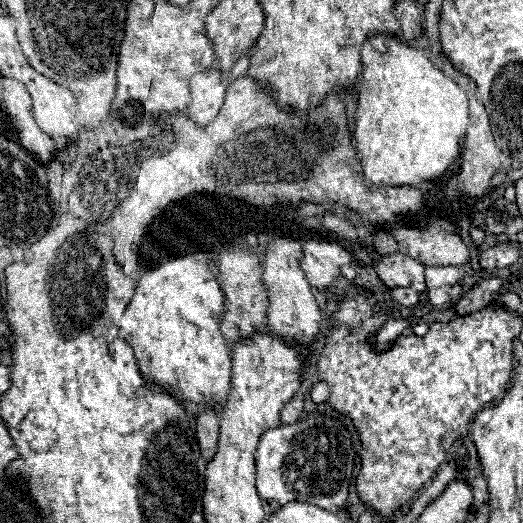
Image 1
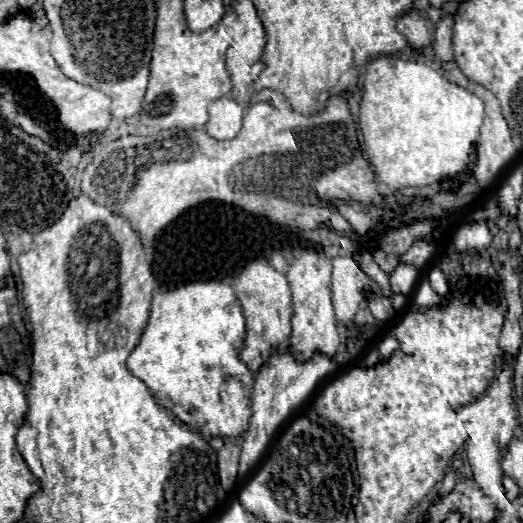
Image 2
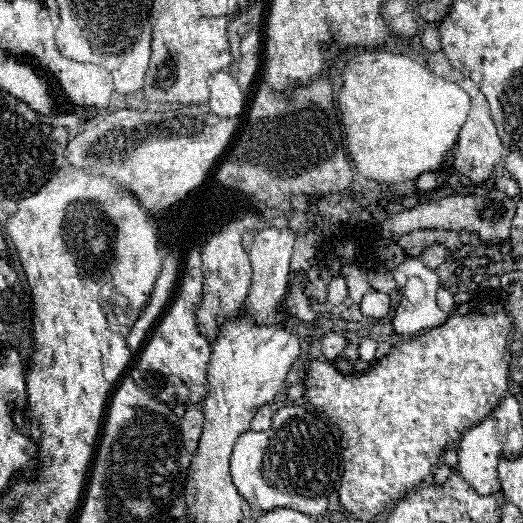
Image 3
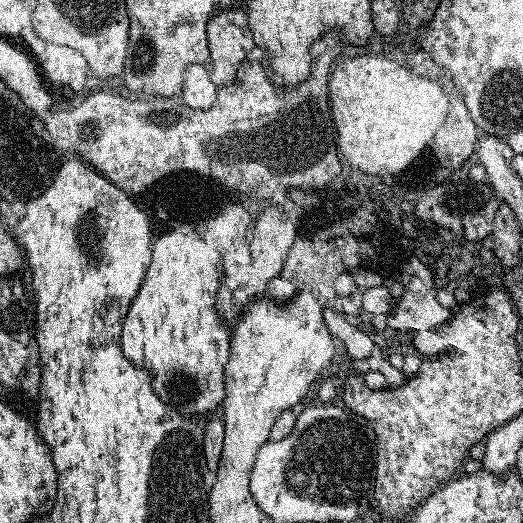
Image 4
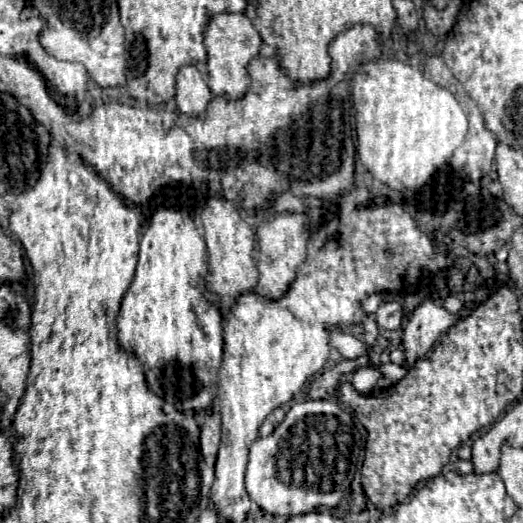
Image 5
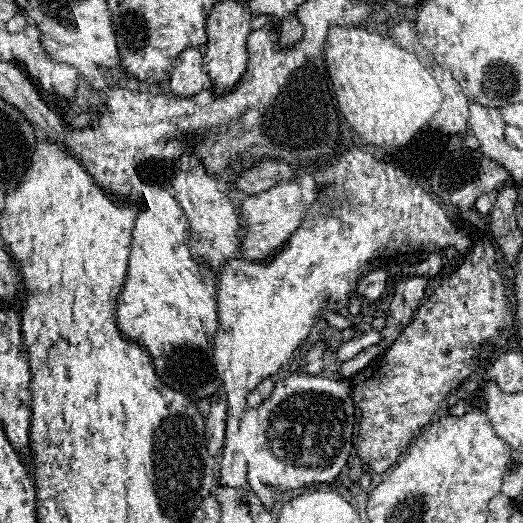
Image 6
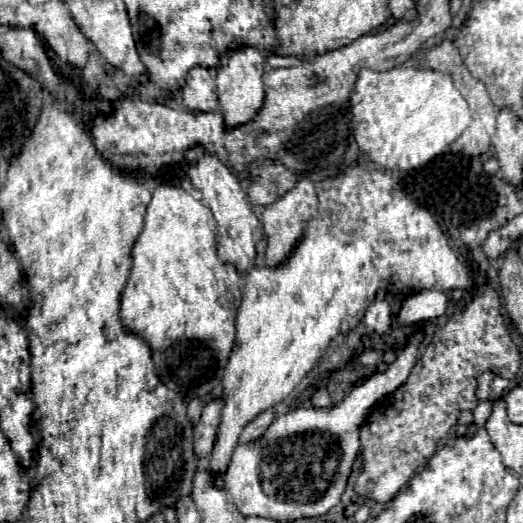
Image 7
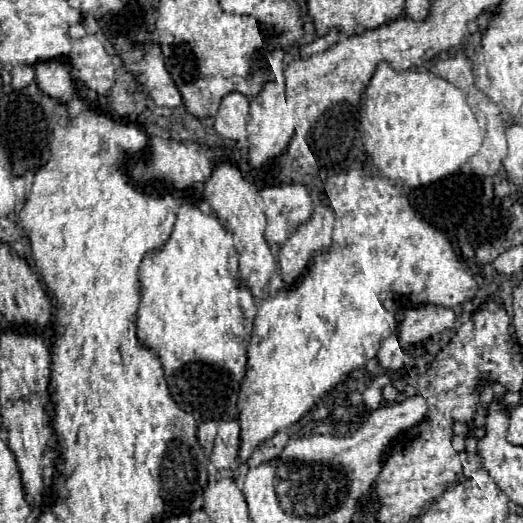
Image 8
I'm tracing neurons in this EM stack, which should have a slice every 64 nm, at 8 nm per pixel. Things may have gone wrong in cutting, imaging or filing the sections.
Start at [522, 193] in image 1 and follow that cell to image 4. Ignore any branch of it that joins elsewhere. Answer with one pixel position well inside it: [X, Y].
[507, 228]

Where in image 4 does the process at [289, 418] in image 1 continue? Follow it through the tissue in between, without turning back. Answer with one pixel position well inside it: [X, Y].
[281, 428]

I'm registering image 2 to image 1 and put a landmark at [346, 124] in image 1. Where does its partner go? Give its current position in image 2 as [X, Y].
[355, 137]

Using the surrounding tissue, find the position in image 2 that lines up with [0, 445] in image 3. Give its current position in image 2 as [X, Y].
[14, 482]

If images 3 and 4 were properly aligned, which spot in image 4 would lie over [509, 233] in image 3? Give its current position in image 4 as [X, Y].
[494, 227]

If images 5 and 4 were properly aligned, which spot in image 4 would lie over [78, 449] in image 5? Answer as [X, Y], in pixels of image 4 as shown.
[101, 466]

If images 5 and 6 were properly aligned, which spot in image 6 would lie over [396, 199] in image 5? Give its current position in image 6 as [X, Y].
[389, 162]

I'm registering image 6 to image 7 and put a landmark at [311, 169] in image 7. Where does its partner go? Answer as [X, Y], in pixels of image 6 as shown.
[299, 148]

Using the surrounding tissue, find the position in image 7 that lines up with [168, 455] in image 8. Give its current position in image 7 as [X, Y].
[156, 435]

